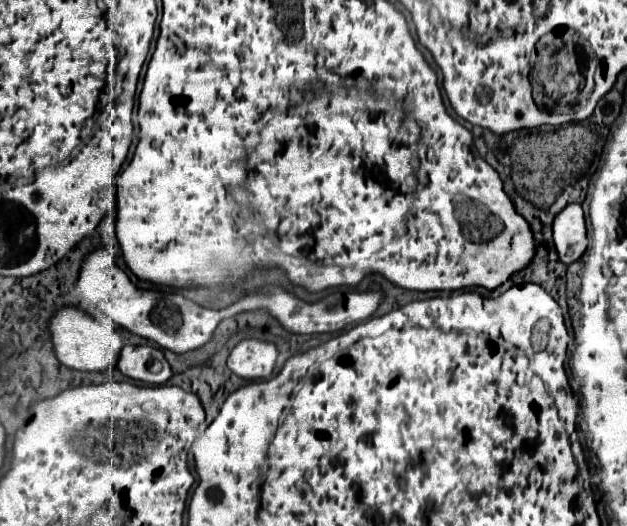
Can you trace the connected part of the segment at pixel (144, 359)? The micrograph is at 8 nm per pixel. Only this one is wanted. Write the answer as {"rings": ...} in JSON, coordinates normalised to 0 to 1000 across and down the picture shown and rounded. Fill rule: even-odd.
{"rings":[[[196,658],[187,696],[199,715],[234,730],[260,730],[276,711],[260,669],[241,658]]]}

